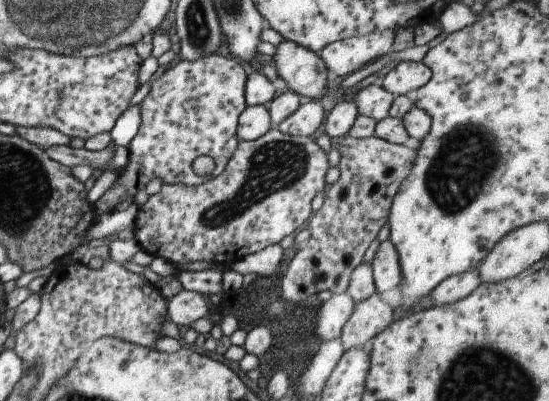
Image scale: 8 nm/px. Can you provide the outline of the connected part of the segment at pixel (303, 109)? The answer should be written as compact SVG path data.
M304 100L289 117L286 117L277 128L291 136L313 135L325 119L325 111L317 100Z

